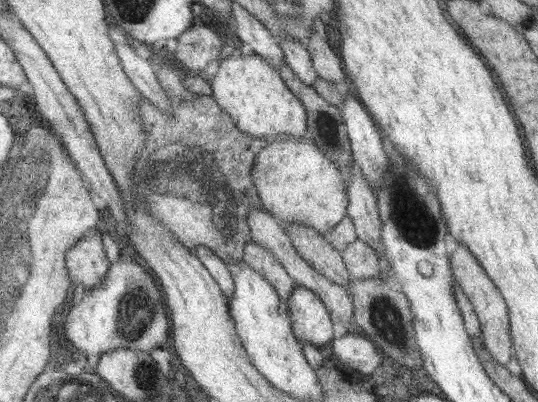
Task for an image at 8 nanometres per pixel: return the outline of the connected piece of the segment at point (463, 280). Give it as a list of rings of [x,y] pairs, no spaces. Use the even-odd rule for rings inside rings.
[[[457,244],[457,250],[451,254],[451,270],[453,270],[453,280],[455,284],[459,284],[459,288],[465,292],[465,296],[469,298],[475,314],[477,314],[477,320],[479,320],[479,326],[481,326],[481,340],[483,340],[483,348],[491,354],[491,358],[501,364],[505,368],[505,364],[509,362],[509,330],[507,328],[507,310],[505,304],[501,300],[501,292],[499,288],[495,286],[495,282],[491,282],[491,278],[485,274],[483,266],[479,266],[477,258],[471,256],[471,252],[467,252],[467,248],[463,248],[463,244]]]

